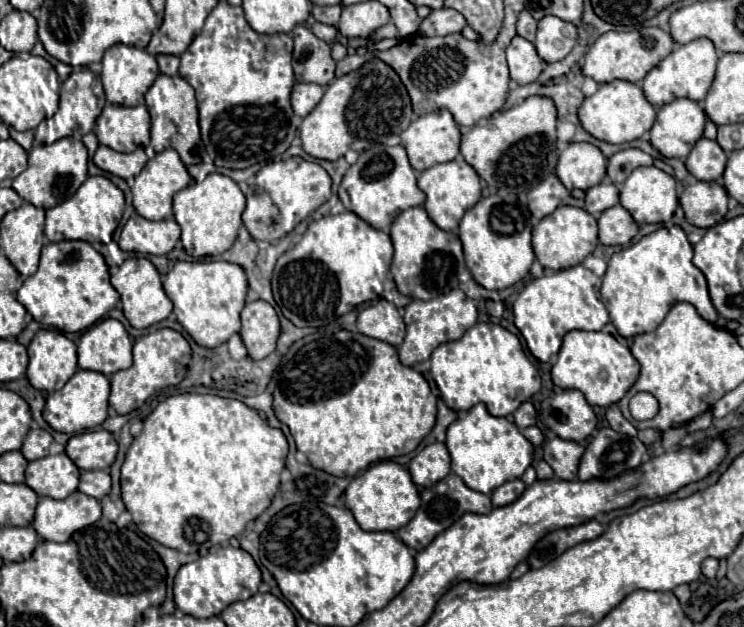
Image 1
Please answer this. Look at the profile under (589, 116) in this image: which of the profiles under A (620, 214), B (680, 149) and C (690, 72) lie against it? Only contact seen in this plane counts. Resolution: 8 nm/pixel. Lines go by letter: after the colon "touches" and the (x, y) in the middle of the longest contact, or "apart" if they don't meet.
A: apart
B: touches (653, 122)
C: touches (646, 97)

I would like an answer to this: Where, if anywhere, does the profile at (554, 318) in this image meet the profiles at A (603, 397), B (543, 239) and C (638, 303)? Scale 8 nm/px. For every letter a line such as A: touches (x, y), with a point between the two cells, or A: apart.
A: touches (573, 330)
B: touches (564, 268)
C: touches (603, 302)

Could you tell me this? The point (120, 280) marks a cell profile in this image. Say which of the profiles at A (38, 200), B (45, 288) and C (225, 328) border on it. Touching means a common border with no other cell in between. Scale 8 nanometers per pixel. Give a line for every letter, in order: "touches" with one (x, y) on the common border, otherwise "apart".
A: apart
B: touches (114, 288)
C: touches (166, 295)

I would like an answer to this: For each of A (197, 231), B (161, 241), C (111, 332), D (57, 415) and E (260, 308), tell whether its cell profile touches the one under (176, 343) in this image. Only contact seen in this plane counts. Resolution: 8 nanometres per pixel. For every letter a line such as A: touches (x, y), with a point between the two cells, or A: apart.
A: apart
B: apart
C: touches (130, 365)
D: touches (109, 394)
E: apart

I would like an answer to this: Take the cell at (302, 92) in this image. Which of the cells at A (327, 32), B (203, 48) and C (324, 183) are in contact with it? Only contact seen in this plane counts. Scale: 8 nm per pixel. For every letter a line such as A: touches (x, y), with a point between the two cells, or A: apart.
A: apart
B: touches (291, 104)
C: apart

